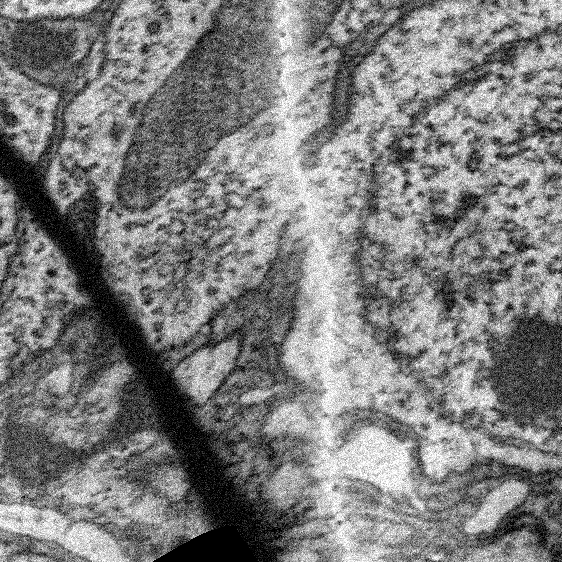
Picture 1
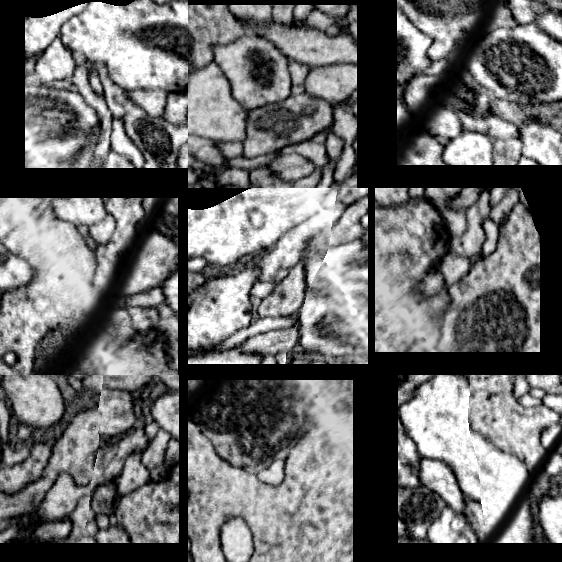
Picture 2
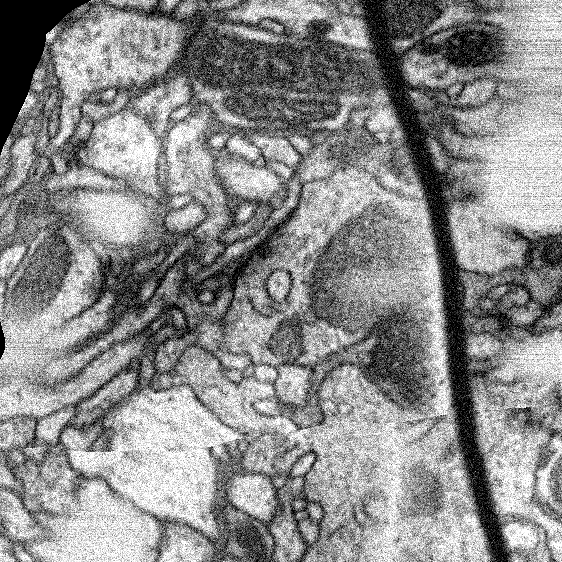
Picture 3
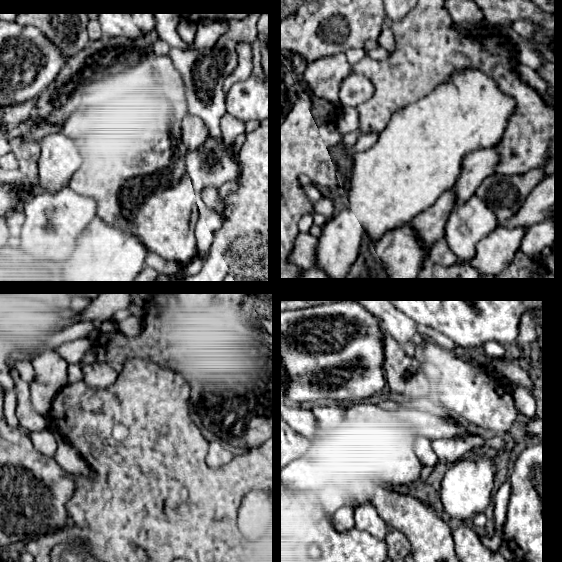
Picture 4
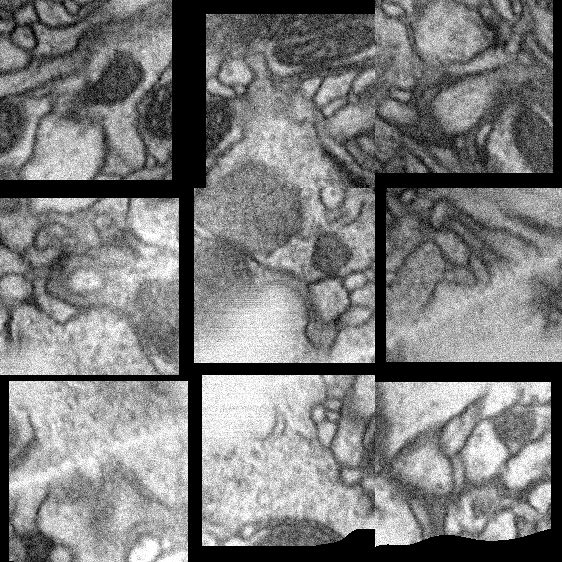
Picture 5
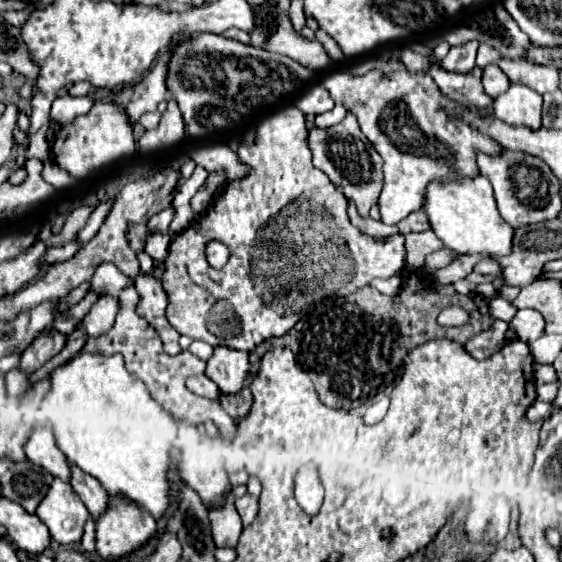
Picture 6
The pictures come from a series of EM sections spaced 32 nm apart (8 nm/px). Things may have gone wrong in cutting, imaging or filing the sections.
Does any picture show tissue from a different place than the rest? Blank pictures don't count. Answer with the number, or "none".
1

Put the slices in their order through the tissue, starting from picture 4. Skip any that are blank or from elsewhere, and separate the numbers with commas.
4, 2, 6, 5, 3

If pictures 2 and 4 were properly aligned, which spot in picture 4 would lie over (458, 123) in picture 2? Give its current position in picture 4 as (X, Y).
(71, 122)

